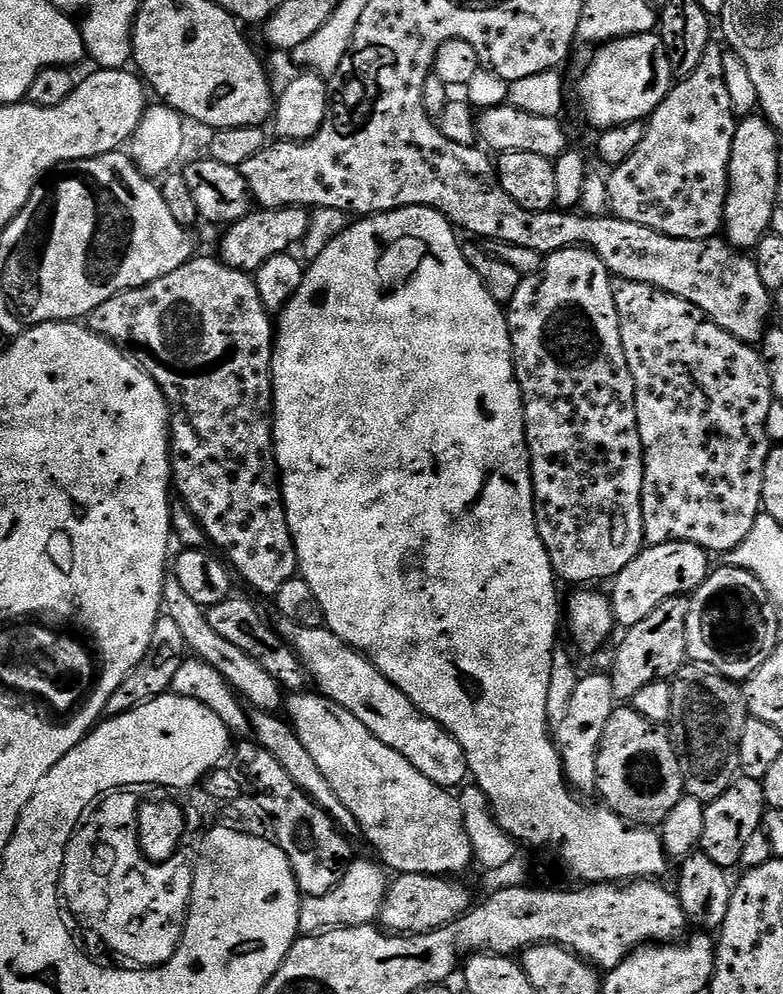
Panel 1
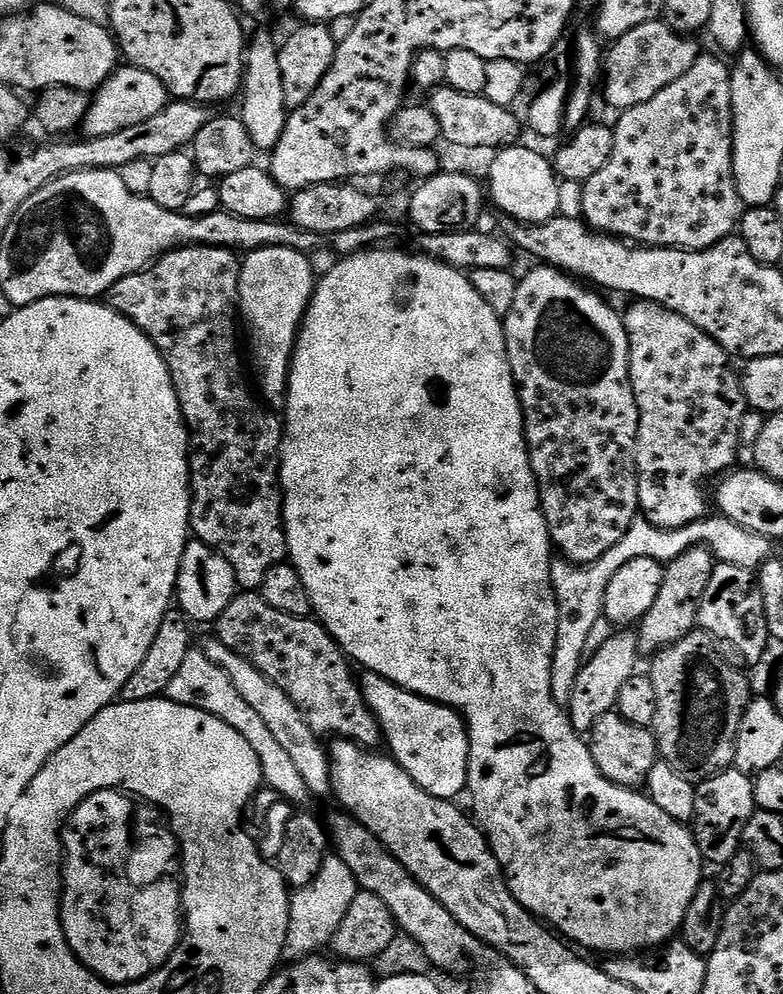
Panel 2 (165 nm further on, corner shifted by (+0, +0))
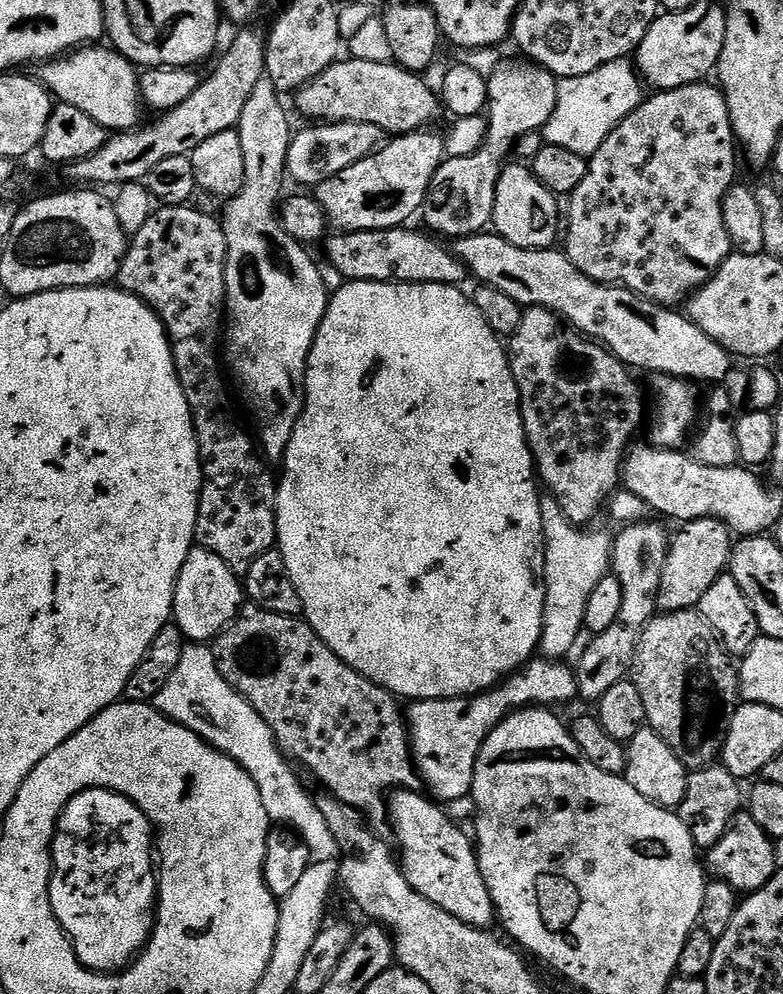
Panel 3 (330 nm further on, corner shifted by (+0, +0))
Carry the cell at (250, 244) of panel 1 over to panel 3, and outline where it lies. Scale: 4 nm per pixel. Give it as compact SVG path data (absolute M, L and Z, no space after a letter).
M432 130L396 134L372 156L315 185L314 195L336 232L399 228L421 211L431 179L445 159L443 135L435 136Z

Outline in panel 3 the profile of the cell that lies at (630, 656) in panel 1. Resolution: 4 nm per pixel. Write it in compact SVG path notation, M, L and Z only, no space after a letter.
M707 516L701 520L689 520L681 523L677 528L680 529L671 537L666 554L666 566L662 566L662 583L658 585L656 606L661 613L690 612L699 609L702 594L706 594L706 590L710 590L710 586L714 586L714 582L718 582L718 578L725 575L732 558L734 533L721 520Z

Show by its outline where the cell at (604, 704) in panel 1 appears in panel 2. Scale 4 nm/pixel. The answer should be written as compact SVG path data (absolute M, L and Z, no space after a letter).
M616 630L613 633L613 636L606 637L600 645L597 643L596 653L594 648L591 655L585 659L574 682L574 694L570 694L570 702L566 706L572 729L581 734L591 733L594 722L615 709L622 685L638 672L636 663L642 659L642 653L637 633L632 630Z

